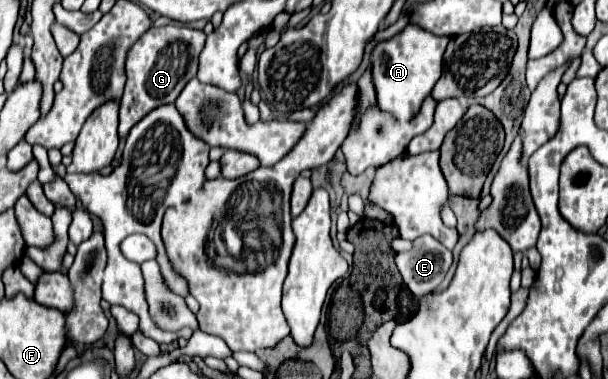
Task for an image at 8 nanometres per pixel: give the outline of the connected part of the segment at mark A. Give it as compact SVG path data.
M409 23L399 35L373 49L371 53L373 81L381 111L387 111L393 119L399 121L411 121L419 113L423 99L431 95L437 79L441 77L443 53L447 49L447 43L449 43L447 35L437 37L421 29L419 25Z

